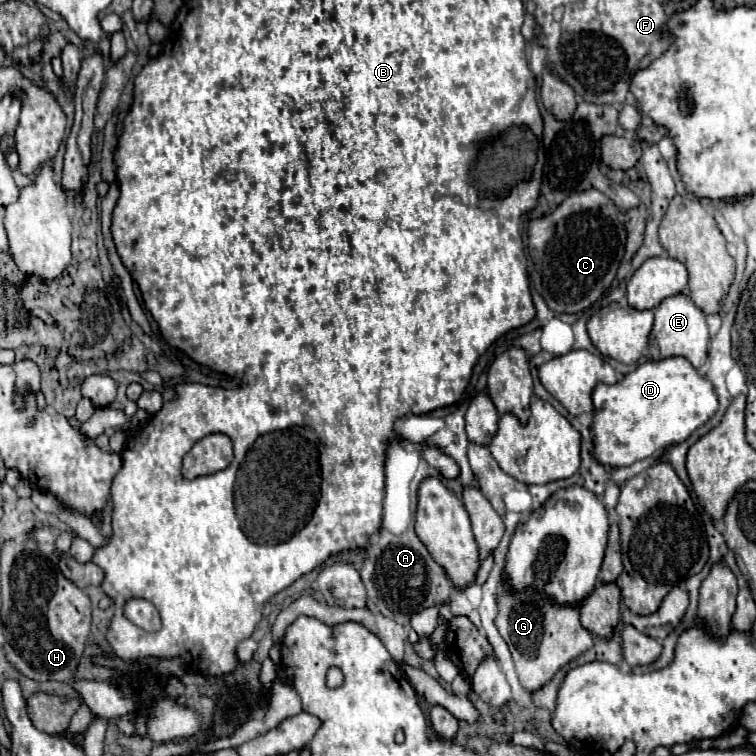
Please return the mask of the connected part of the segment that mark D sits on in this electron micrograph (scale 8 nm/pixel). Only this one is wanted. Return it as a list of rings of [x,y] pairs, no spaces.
[[[666,358],[656,362],[648,360],[640,364],[634,372],[626,374],[616,384],[598,384],[592,392],[592,402],[594,402],[594,422],[592,422],[594,444],[590,454],[596,458],[596,462],[612,468],[632,466],[634,462],[644,460],[662,448],[684,442],[718,408],[718,398],[712,384],[706,378],[702,378],[684,358]]]

